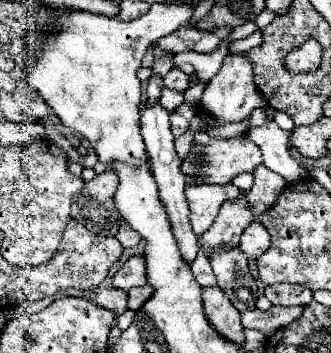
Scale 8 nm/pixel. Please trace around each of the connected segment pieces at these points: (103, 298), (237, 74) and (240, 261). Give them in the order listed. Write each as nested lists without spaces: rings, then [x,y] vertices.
[[[97,286],[93,290],[77,290],[77,288],[67,288],[61,290],[57,296],[77,296],[77,298],[87,298],[115,314],[123,314],[127,310],[127,292],[117,290],[117,288],[107,288],[107,286]]]
[[[229,52],[219,68],[219,72],[209,80],[203,98],[201,98],[201,106],[211,114],[213,120],[221,122],[221,124],[229,124],[229,122],[241,122],[245,118],[249,118],[249,114],[255,108],[263,108],[267,110],[269,104],[265,104],[263,96],[259,94],[259,90],[255,88],[253,82],[253,66],[249,64],[249,58],[245,54],[233,54]]]
[[[221,248],[213,252],[211,266],[217,276],[217,286],[233,302],[239,312],[255,310],[257,302],[257,284],[249,274],[247,258],[239,248]]]

